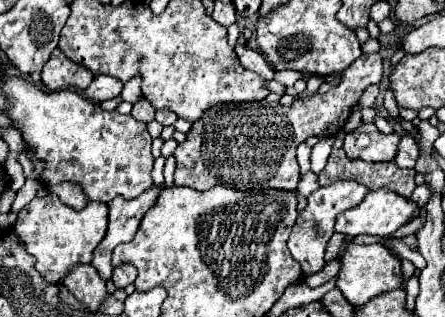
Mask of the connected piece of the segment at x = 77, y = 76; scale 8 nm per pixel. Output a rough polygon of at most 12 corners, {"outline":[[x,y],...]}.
{"outline":[[60,48],[42,68],[50,90],[92,84],[94,74],[68,60]]}

